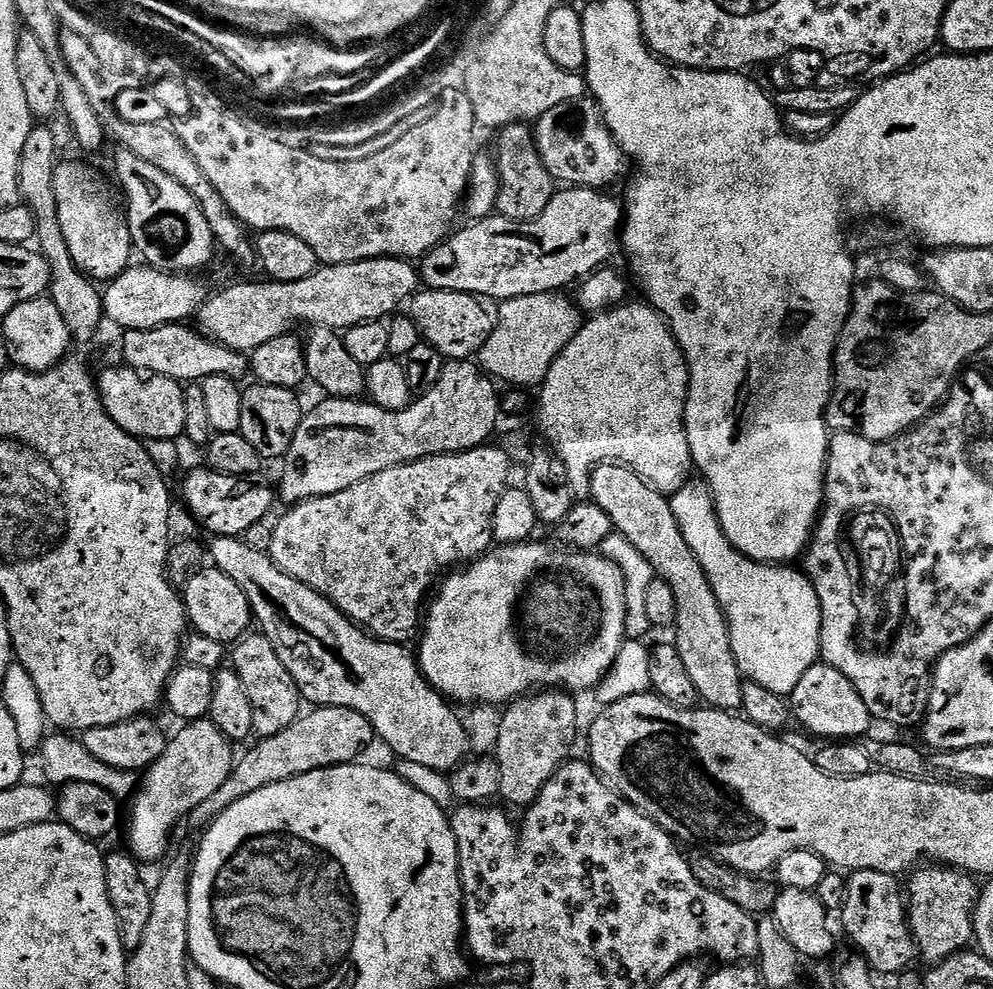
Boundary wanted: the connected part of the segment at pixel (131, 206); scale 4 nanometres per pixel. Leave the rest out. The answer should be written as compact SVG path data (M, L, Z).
M117 147L116 176L124 187L126 213L129 232L132 235L133 249L140 254L143 263L149 268L158 268L161 272L177 274L196 274L212 260L214 241L210 222L206 222L206 214L202 214L202 206L186 190L186 186L178 186L166 170L158 170L158 166L150 166L150 162L142 162L138 154Z

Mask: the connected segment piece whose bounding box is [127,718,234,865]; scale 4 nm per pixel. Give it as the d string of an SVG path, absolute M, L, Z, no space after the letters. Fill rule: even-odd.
M211 719L193 720L181 728L184 729L176 737L173 735L169 739L162 758L158 758L158 762L143 773L136 795L130 801L132 809L128 812L127 847L131 855L145 865L155 860L163 861L169 855L168 843L172 840L172 831L183 820L187 821L196 808L212 798L233 770L233 741L224 737Z

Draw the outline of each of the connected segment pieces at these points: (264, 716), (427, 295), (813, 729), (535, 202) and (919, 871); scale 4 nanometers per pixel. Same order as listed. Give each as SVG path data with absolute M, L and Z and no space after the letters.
M245 634L236 641L230 652L230 664L238 678L242 678L242 686L246 686L246 695L250 698L250 706L254 706L254 733L260 740L264 740L294 726L302 715L302 697L290 670L282 666L282 658L278 658L276 645L262 634L252 635Z
M448 290L417 291L410 301L410 318L418 326L423 343L434 346L444 355L445 361L471 361L474 354L483 353L486 342L492 334L494 316L487 312L483 299L465 292Z
M817 662L802 674L798 686L794 686L790 697L790 712L796 720L812 736L821 736L824 742L852 742L864 738L874 725L874 717L866 710L866 702L862 702L862 694L854 690L854 682L842 674L842 670L834 670L834 666Z
M527 123L507 124L495 136L494 167L496 179L500 182L495 211L511 220L536 220L546 210L546 206L550 206L550 198L558 191L557 181L552 179L550 170L546 170L536 148L536 133Z
M920 866L908 878L908 884L906 880L908 925L912 931L912 937L916 940L919 955L921 957L925 956L928 962L939 962L948 956L953 956L955 952L965 951L974 940L972 935L972 912L976 909L977 881L967 872L947 866Z

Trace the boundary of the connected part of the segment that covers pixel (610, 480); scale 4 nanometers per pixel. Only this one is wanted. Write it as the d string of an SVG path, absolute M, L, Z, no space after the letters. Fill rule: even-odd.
M607 463L597 465L592 472L589 495L593 503L606 510L612 523L614 532L626 538L635 550L638 550L646 562L653 568L655 575L674 590L674 606L676 607L676 626L674 629L674 645L681 655L683 665L694 682L699 699L709 708L718 708L722 712L735 713L742 709L742 686L746 683L738 662L734 658L734 650L730 642L730 630L724 617L722 606L718 598L714 598L714 590L710 590L710 582L706 578L702 566L698 566L698 558L694 558L694 552L690 546L686 546L686 538L682 538L682 530L678 530L678 522L674 522L674 510L672 501L667 495L653 488L649 481L644 480L622 463Z

